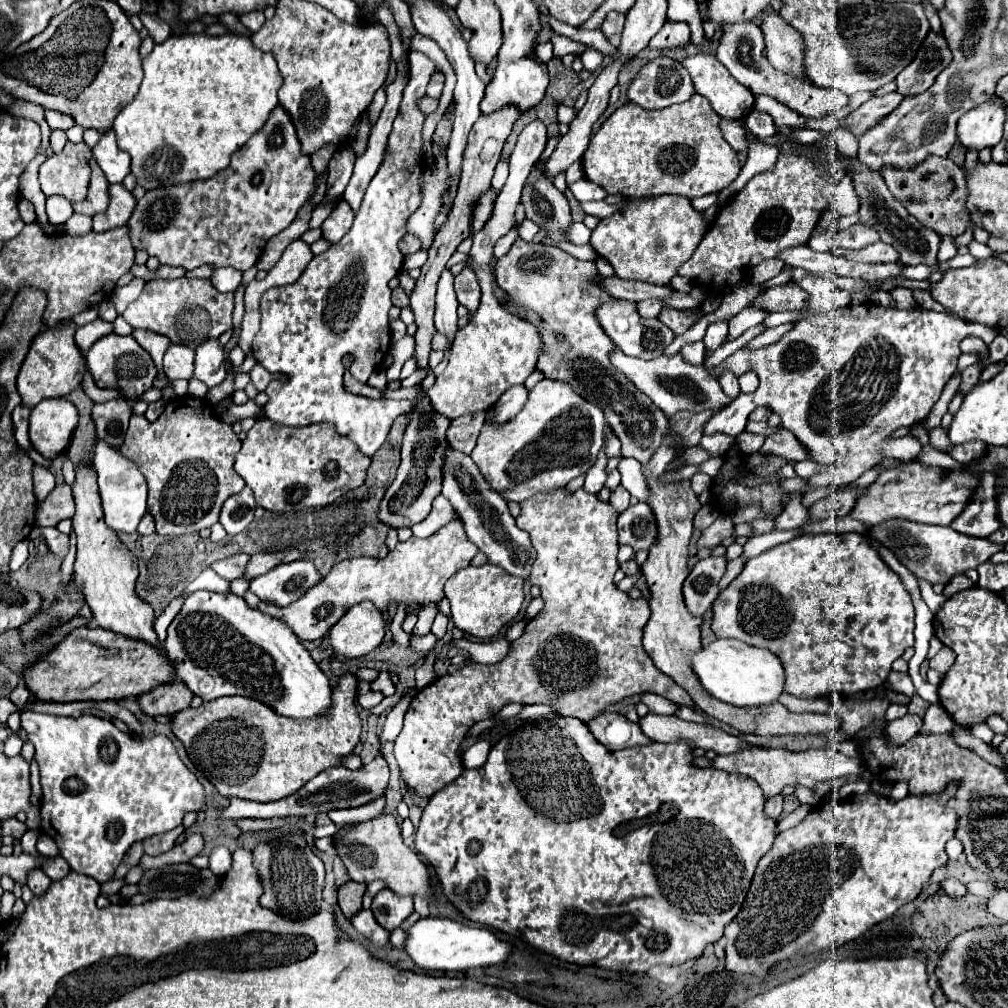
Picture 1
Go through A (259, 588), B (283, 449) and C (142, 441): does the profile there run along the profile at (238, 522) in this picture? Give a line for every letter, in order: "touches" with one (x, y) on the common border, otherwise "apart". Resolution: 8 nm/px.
A: apart
B: touches (253, 494)
C: touches (227, 499)

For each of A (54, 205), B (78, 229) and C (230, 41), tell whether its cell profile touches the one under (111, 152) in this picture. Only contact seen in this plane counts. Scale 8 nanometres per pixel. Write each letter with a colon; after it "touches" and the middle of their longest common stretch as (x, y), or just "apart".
A: apart
B: apart
C: touches (121, 149)

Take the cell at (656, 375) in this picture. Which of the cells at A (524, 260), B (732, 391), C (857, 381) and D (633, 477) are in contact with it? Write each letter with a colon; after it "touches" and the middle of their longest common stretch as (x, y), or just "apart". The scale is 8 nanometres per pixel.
A: touches (634, 384)
B: touches (723, 391)
C: touches (710, 375)
D: apart

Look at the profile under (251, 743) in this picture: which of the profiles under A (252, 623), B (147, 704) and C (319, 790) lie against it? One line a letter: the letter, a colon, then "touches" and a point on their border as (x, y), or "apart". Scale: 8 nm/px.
A: touches (272, 708)
B: touches (180, 710)
C: touches (287, 795)

